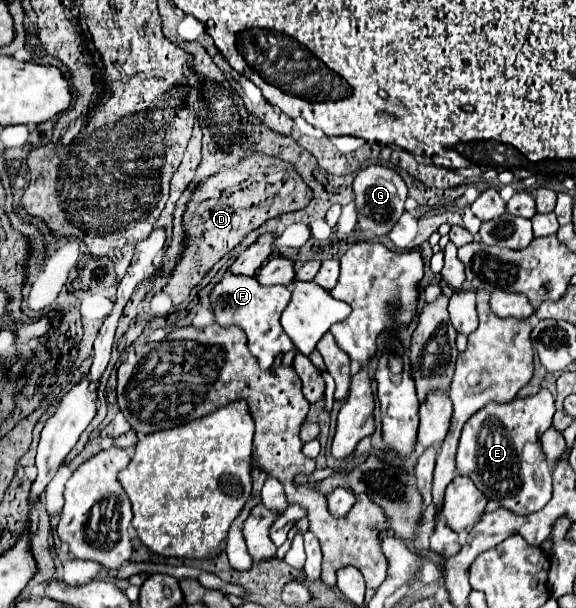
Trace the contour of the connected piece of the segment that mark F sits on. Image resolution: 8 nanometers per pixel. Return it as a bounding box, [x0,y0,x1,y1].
[210,272,294,370]

